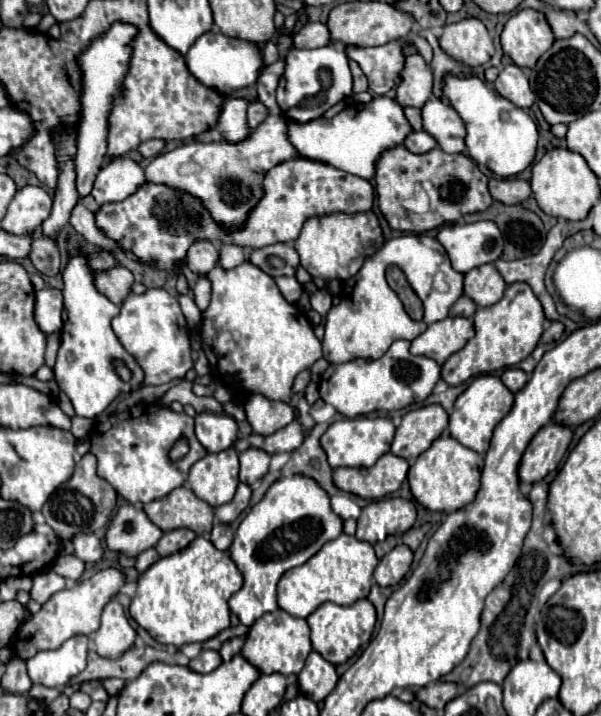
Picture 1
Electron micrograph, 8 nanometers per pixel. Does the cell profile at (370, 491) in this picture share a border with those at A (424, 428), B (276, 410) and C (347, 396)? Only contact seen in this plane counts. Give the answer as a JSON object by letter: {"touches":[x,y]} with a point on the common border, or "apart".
{"A":{"touches":[399,457]},"B":"apart","C":"apart"}

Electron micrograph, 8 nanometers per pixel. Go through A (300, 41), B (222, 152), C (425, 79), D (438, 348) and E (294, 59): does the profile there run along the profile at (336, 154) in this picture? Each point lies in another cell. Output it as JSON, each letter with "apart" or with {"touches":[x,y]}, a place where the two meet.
{"A":"apart","B":{"touches":[291,141]},"C":{"touches":[398,102]},"D":"apart","E":{"touches":[303,122]}}

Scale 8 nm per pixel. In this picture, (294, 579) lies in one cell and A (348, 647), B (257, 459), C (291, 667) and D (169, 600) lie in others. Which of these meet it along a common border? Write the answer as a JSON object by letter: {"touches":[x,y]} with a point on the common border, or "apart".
{"A":{"touches":[334,603]},"B":"apart","C":{"touches":[291,614]},"D":"apart"}

